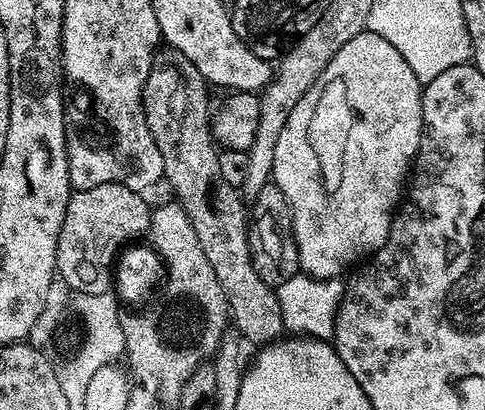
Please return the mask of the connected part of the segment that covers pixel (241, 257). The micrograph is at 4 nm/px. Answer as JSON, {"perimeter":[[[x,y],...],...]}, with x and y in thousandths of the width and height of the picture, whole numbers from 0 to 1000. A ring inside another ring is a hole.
{"perimeter":[[[410,185],[396,190],[313,190],[297,193],[297,280],[301,302],[313,324],[318,351],[330,363],[330,400],[334,434],[346,441],[357,463],[361,485],[379,505],[392,527],[392,546],[400,556],[400,576],[416,595],[416,615],[425,615],[425,634],[441,654],[441,668],[458,695],[468,727],[472,773],[480,798],[495,815],[530,844],[551,841],[571,832],[586,810],[586,783],[579,771],[579,746],[571,737],[567,705],[553,698],[524,656],[520,641],[520,607],[511,593],[513,515],[493,461],[458,432],[449,412],[449,380],[454,366],[437,332],[433,310],[433,266],[429,268],[431,202]]]}

